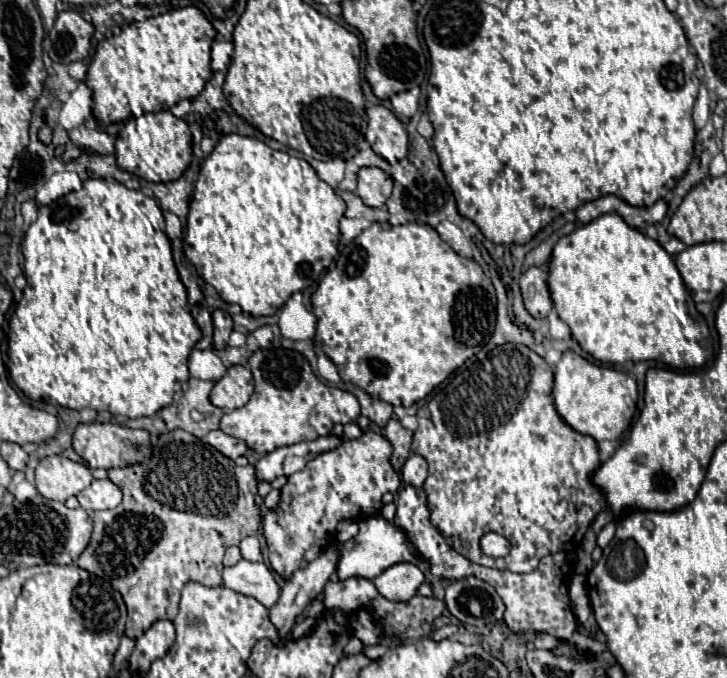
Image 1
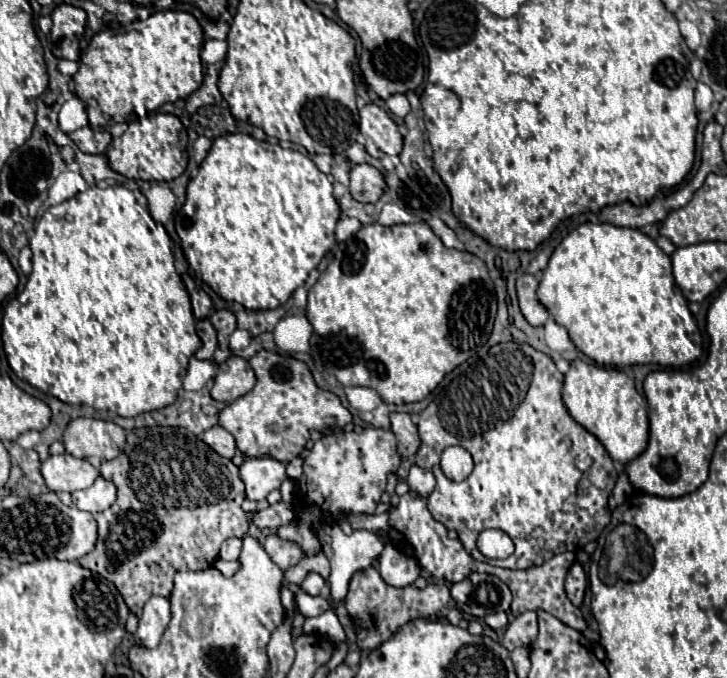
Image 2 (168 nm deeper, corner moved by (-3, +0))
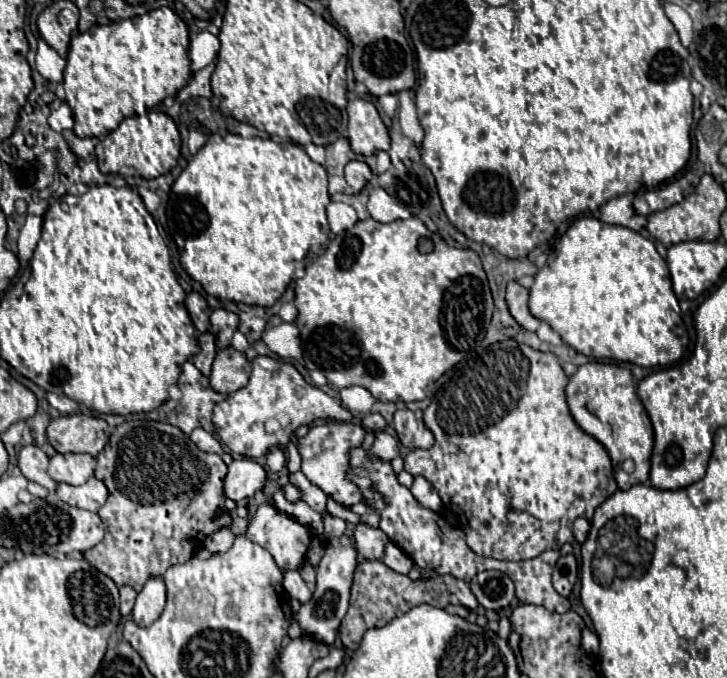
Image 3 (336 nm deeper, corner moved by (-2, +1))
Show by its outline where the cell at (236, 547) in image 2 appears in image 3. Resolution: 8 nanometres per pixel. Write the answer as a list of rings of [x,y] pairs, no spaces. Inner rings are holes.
[[[224,528],[224,530],[218,530],[216,534],[208,536],[208,542],[204,542],[204,544],[206,544],[206,550],[210,550],[214,554],[216,552],[228,552],[234,544],[234,538],[236,536],[228,528]]]

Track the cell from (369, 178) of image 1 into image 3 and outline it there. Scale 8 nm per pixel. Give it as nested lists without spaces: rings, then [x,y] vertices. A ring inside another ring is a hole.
[[[358,160],[348,162],[348,166],[346,166],[348,186],[344,188],[344,194],[360,194],[362,188],[370,182],[370,178],[372,178],[372,172],[366,162],[358,162]]]

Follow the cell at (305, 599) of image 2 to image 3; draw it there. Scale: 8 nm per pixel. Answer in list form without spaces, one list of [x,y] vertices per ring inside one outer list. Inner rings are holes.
[[[290,570],[290,572],[284,574],[284,588],[286,588],[290,598],[300,600],[302,604],[310,602],[310,598],[312,598],[312,592],[308,590],[306,582],[302,580],[302,576],[296,570]]]

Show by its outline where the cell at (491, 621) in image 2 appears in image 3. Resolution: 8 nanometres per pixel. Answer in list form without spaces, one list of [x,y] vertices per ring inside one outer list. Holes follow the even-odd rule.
[[[364,560],[358,564],[354,572],[354,584],[352,584],[352,596],[350,596],[350,608],[342,620],[340,626],[340,638],[346,650],[356,650],[362,642],[362,636],[370,628],[382,628],[394,618],[406,614],[410,608],[430,604],[436,608],[446,608],[450,604],[462,604],[470,610],[478,608],[478,602],[474,594],[470,592],[470,586],[464,580],[456,580],[450,575],[439,576],[438,580],[410,580],[408,576],[396,574],[384,562],[380,560]]]

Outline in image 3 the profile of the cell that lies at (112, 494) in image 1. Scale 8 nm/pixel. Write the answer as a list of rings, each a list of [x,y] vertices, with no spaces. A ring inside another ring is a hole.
[[[90,478],[82,486],[60,484],[56,494],[62,502],[66,502],[70,506],[76,506],[76,508],[90,510],[90,512],[98,512],[98,508],[104,506],[104,502],[108,498],[108,490],[106,490],[104,482],[98,480],[98,478]]]

